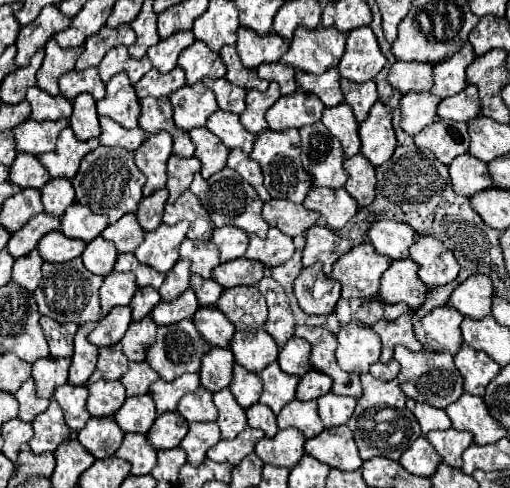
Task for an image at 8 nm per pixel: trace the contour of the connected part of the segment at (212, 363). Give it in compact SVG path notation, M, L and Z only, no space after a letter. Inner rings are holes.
M211 347L207 355L203 355L201 361L201 385L207 391L219 391L225 389L231 381L231 371L233 371L233 353L231 349L221 349L221 347Z

